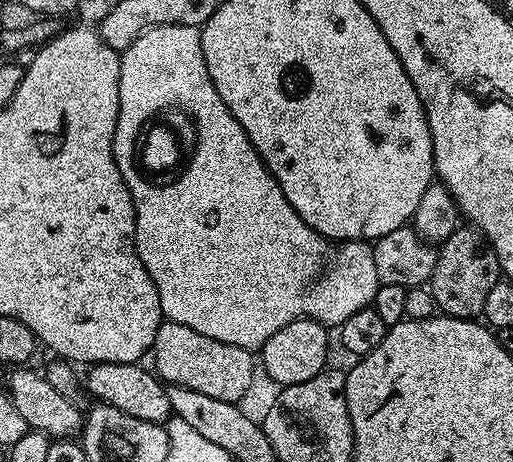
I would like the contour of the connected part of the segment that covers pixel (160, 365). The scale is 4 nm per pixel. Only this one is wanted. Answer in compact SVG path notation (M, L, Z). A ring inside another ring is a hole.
M163 320L156 331L152 358L152 369L167 386L179 385L192 391L200 391L200 395L212 395L212 399L241 402L242 396L250 389L256 373L256 357L244 347L236 347L232 343L220 343L208 335L200 335L200 331L192 331L192 327L184 327L184 323Z

